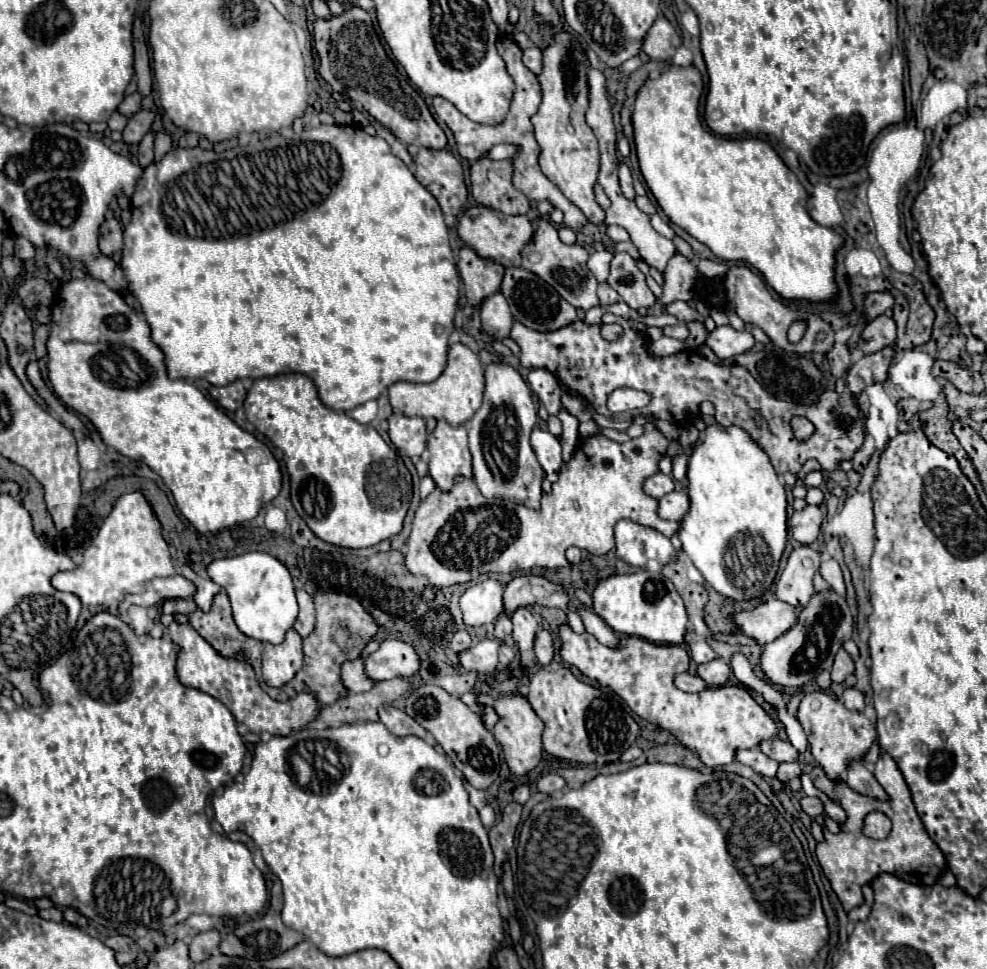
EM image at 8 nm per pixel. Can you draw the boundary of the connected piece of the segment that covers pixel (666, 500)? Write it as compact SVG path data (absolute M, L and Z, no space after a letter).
M671 491L665 497L659 499L659 517L667 519L667 521L681 521L681 517L687 513L689 509L689 497L687 493L679 493L679 491Z

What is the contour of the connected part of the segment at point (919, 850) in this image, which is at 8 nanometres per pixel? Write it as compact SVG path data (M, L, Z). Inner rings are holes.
M889 753L879 755L879 761L875 763L875 771L873 771L875 779L887 793L885 801L857 793L849 785L845 785L845 781L841 781L841 779L829 779L819 765L813 767L811 775L819 775L819 777L811 777L811 779L817 783L817 787L825 789L825 793L837 805L841 805L847 813L845 823L839 825L839 833L823 831L825 841L817 843L817 849L815 849L819 865L825 873L825 877L829 879L833 891L837 893L845 911L851 911L853 907L863 905L865 899L863 899L861 887L867 885L871 879L875 879L879 873L891 873L891 875L897 875L899 879L903 879L907 883L915 883L915 885L933 885L939 881L941 873L947 869L947 859L945 859L943 851L937 847L937 843L927 835L923 821L919 819L917 809L913 805L909 785L905 783L905 777L903 777L899 765L895 763L895 759ZM875 809L883 811L893 821L891 837L881 839L881 841L869 839L861 833L865 815Z

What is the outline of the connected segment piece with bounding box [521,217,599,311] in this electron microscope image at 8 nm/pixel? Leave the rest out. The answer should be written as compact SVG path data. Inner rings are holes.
M543 217L533 219L533 227L535 227L533 237L521 251L521 267L529 269L537 277L541 277L549 285L553 285L553 289L557 289L557 293L561 297L565 297L565 301L569 301L577 309L587 311L587 309L599 305L599 299L595 295L597 279L595 277L589 279L589 269L587 269L589 253L581 245L561 243L555 225L551 221L547 221L547 219L543 219Z

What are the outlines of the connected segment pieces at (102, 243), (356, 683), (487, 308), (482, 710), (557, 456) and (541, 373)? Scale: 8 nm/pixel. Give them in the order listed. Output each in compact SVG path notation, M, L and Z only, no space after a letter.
M107 215L107 219L99 227L99 251L103 255L113 255L121 251L123 245L121 233L123 233L123 225L113 215Z
M359 657L355 661L349 661L341 669L343 683L349 693L363 693L363 691L373 689L373 685L375 685L375 681L365 671L365 659L367 657Z
M497 291L489 297L485 297L481 301L481 327L487 335L497 337L497 339L505 339L509 335L513 317L509 313L509 305L505 301L505 297Z
M479 707L479 717L481 717L481 721L483 721L483 725L487 727L487 729L493 729L495 727L495 723L499 721L499 715L495 713L495 709L493 707Z
M535 427L531 433L531 447L541 463L541 467L545 469L545 473L551 471L559 471L563 459L561 459L561 443L555 435L551 435L549 431Z
M531 369L529 377L527 377L531 389L537 393L537 397L541 399L541 403L547 407L549 413L557 415L559 407L561 407L561 387L557 383L557 379L547 371L547 369Z

